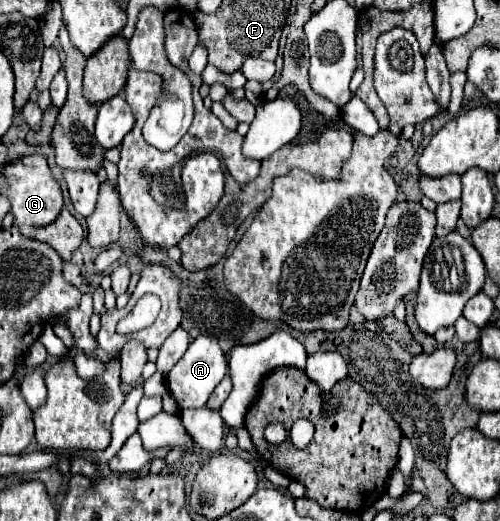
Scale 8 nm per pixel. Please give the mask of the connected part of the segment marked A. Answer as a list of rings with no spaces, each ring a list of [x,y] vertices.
[[[200,335],[190,343],[184,357],[168,373],[168,391],[172,393],[180,411],[188,409],[188,407],[204,407],[206,401],[210,399],[212,391],[216,389],[216,385],[222,381],[222,377],[226,373],[228,373],[228,361],[226,361],[226,355],[220,349],[218,341],[208,335]]]

